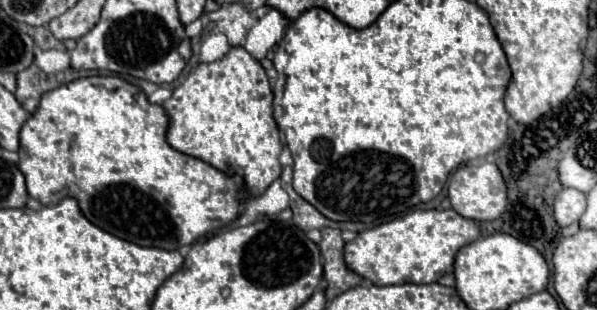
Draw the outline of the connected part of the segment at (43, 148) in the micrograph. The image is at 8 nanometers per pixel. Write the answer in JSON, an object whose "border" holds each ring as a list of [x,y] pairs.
{"border":[[[89,76],[89,78],[81,78],[81,80],[73,80],[69,84],[63,84],[51,92],[45,92],[41,98],[41,104],[37,108],[37,112],[25,122],[23,130],[21,130],[21,148],[19,148],[19,170],[25,174],[27,186],[29,186],[29,196],[39,200],[45,206],[53,206],[57,202],[61,202],[63,198],[71,196],[75,200],[79,200],[79,208],[85,214],[85,218],[89,222],[93,222],[95,226],[103,228],[105,232],[123,238],[127,242],[139,244],[139,246],[155,246],[155,248],[163,248],[163,250],[177,250],[181,246],[191,246],[197,240],[201,240],[201,236],[205,238],[207,234],[221,230],[225,226],[229,226],[233,220],[237,220],[239,216],[239,204],[247,202],[247,192],[245,192],[245,182],[239,174],[227,176],[225,172],[213,168],[211,164],[187,156],[175,148],[169,146],[167,142],[167,126],[169,126],[169,116],[163,110],[163,106],[159,104],[151,104],[145,96],[145,92],[139,86],[133,86],[129,82],[125,82],[119,76]]]}

